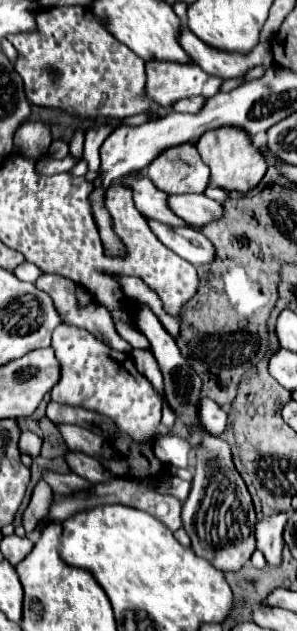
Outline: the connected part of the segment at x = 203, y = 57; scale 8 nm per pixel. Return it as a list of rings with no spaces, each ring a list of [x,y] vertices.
[[[185,25],[181,27],[181,35],[177,35],[177,41],[181,43],[189,59],[197,63],[205,73],[219,75],[223,79],[243,77],[247,69],[255,65],[269,67],[273,63],[267,43],[259,43],[257,47],[253,47],[249,55],[229,55],[225,51],[217,51],[215,47],[209,47],[207,43],[201,43],[201,39],[197,39]]]

